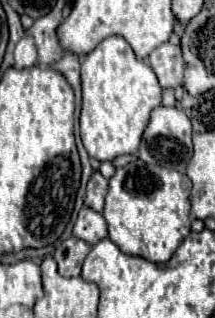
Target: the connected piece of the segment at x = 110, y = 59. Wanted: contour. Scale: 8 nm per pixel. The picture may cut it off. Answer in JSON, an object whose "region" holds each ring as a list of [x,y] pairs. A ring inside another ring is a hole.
{"region":[[[110,35],[94,51],[82,57],[82,113],[80,137],[90,157],[112,161],[118,155],[136,153],[148,125],[150,111],[160,105],[162,89],[152,67],[138,59],[120,35]]]}

